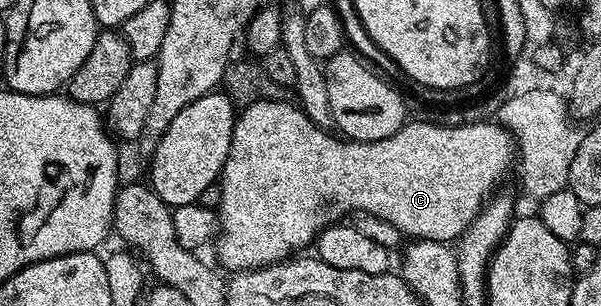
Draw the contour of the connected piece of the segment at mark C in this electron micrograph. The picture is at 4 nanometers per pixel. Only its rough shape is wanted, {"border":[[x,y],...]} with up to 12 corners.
{"border":[[297,104],[237,114],[223,270],[378,216],[457,242],[516,161],[493,120],[351,141]]}

